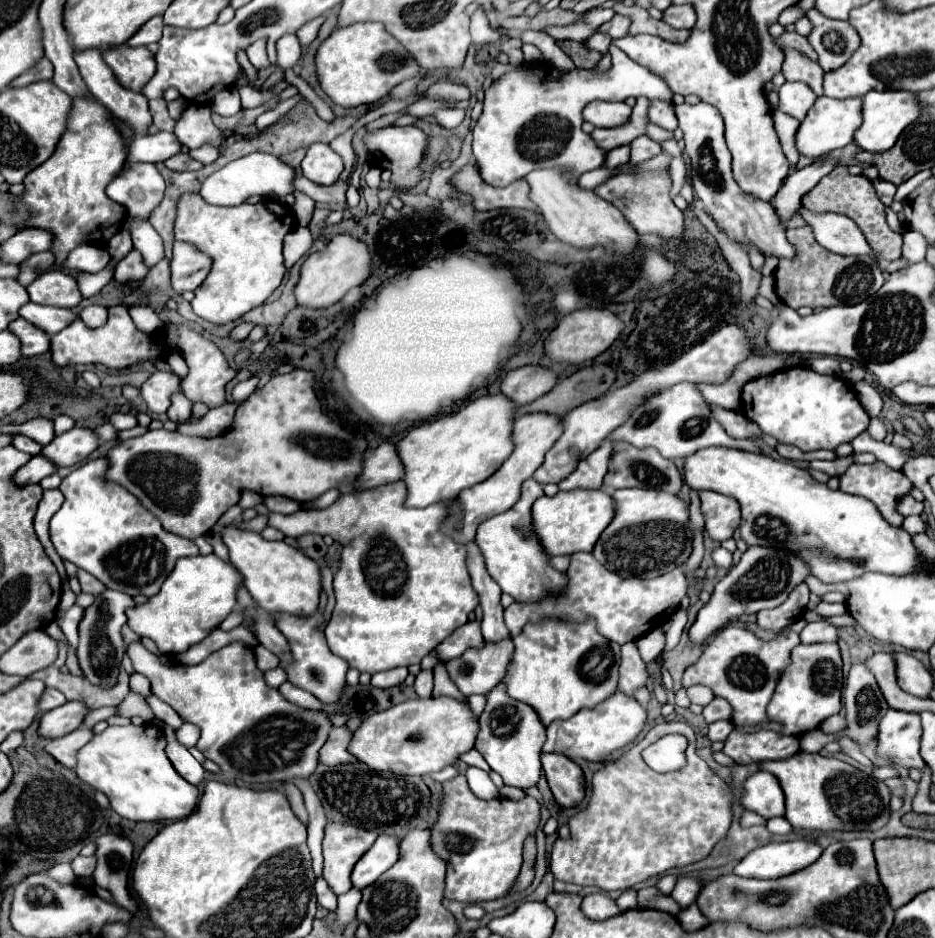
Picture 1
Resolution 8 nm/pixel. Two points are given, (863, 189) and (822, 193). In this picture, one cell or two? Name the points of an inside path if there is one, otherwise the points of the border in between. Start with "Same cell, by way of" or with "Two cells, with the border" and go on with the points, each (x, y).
Same cell, by way of (844, 188)

